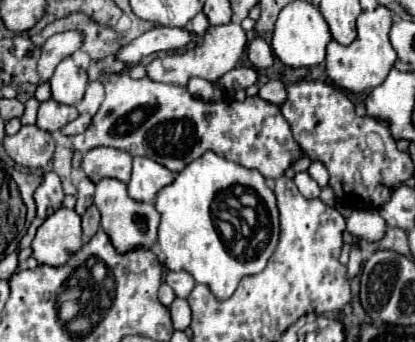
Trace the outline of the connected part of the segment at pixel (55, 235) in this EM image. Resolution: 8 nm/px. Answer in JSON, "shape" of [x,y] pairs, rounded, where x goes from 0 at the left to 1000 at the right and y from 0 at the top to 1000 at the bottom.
{"shape":[[[145,608],[125,632],[111,637],[111,649],[92,667],[87,696],[77,708],[82,754],[96,772],[120,778],[149,778],[159,772],[164,749],[183,743],[202,719],[202,684],[198,684],[198,637],[183,626],[183,614]]]}

